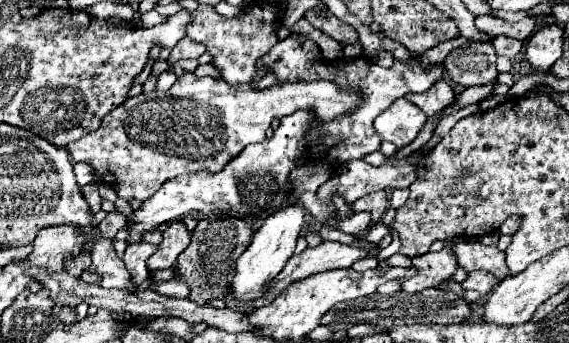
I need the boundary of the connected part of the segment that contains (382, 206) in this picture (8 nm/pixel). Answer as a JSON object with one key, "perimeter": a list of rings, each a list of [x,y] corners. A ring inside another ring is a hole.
{"perimeter":[[[375,191],[375,193],[367,195],[367,197],[357,199],[351,207],[355,211],[367,211],[367,213],[371,213],[371,225],[375,225],[383,217],[383,213],[387,209],[387,195],[385,195],[385,191]]]}

